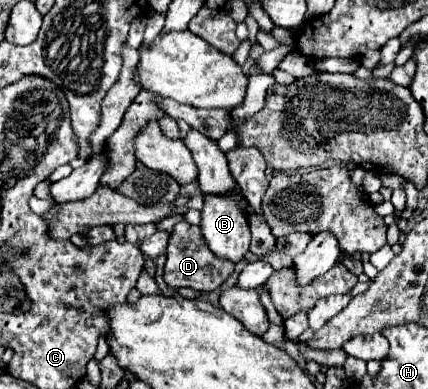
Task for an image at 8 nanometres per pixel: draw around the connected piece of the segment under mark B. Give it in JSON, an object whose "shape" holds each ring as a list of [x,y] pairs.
{"shape":[[[239,187],[225,195],[205,195],[205,205],[201,209],[201,231],[203,231],[203,237],[209,245],[209,249],[217,257],[225,257],[225,259],[231,259],[233,263],[237,263],[249,251],[251,229],[249,229],[247,209],[249,209],[247,199],[243,197]]]}

